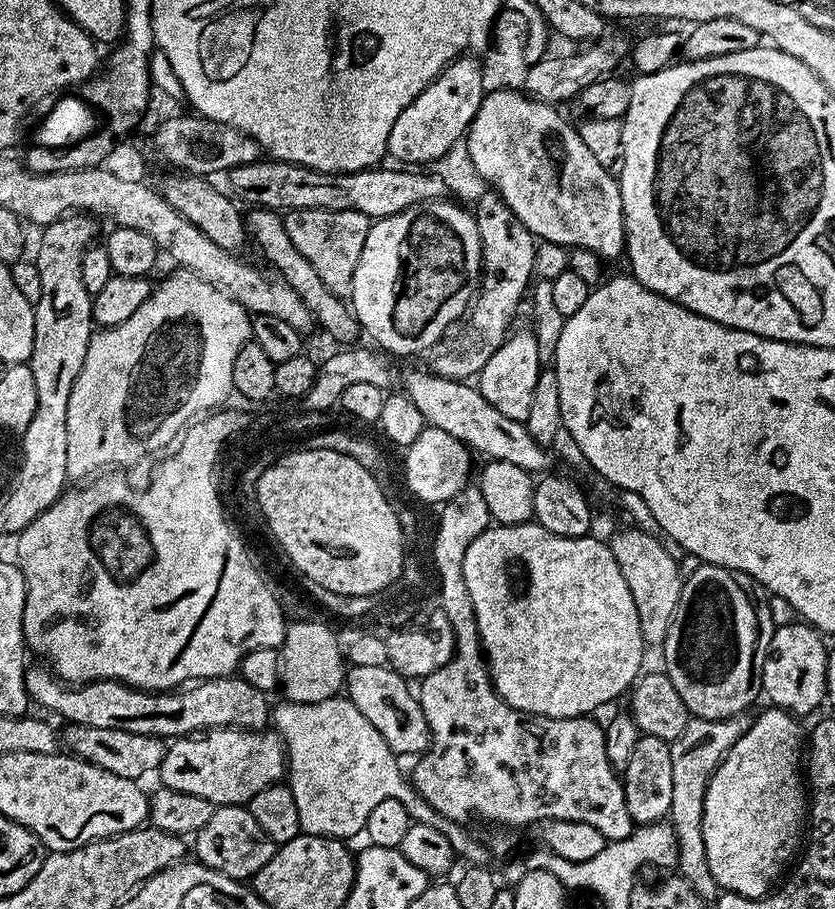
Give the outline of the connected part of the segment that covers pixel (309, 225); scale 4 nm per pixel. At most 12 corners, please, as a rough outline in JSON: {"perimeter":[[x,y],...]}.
{"perimeter":[[294,210],[290,242],[351,297],[370,227],[354,210]]}

